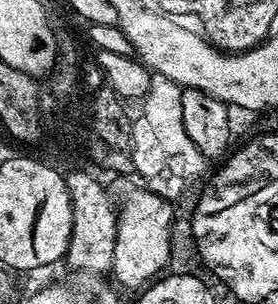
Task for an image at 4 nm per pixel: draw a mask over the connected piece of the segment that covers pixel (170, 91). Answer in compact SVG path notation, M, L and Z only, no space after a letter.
M151 77L150 93L141 99L142 119L138 122L138 134L136 130L136 139L132 144L132 153L134 159L134 168L137 177L142 177L141 181L147 190L165 200L174 200L177 194L182 194L186 190L189 182L194 182L202 174L202 165L204 159L202 153L195 148L188 132L184 132L184 112L182 111L182 92L183 87L178 86L172 80Z

